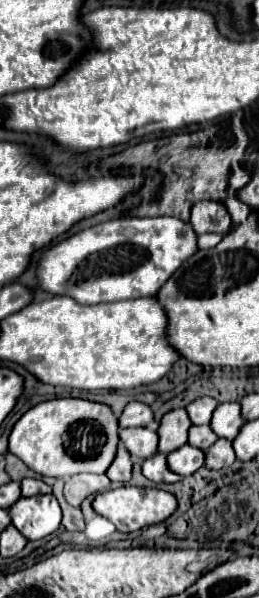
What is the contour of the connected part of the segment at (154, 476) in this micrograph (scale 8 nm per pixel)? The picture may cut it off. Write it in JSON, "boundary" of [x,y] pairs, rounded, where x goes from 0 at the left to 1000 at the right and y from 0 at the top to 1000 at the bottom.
{"boundary":[[[606,758],[591,761],[583,768],[568,768],[552,774],[552,794],[598,808],[676,808],[676,804],[699,804],[699,794],[668,791],[653,781],[645,781],[645,761],[629,758]]]}

